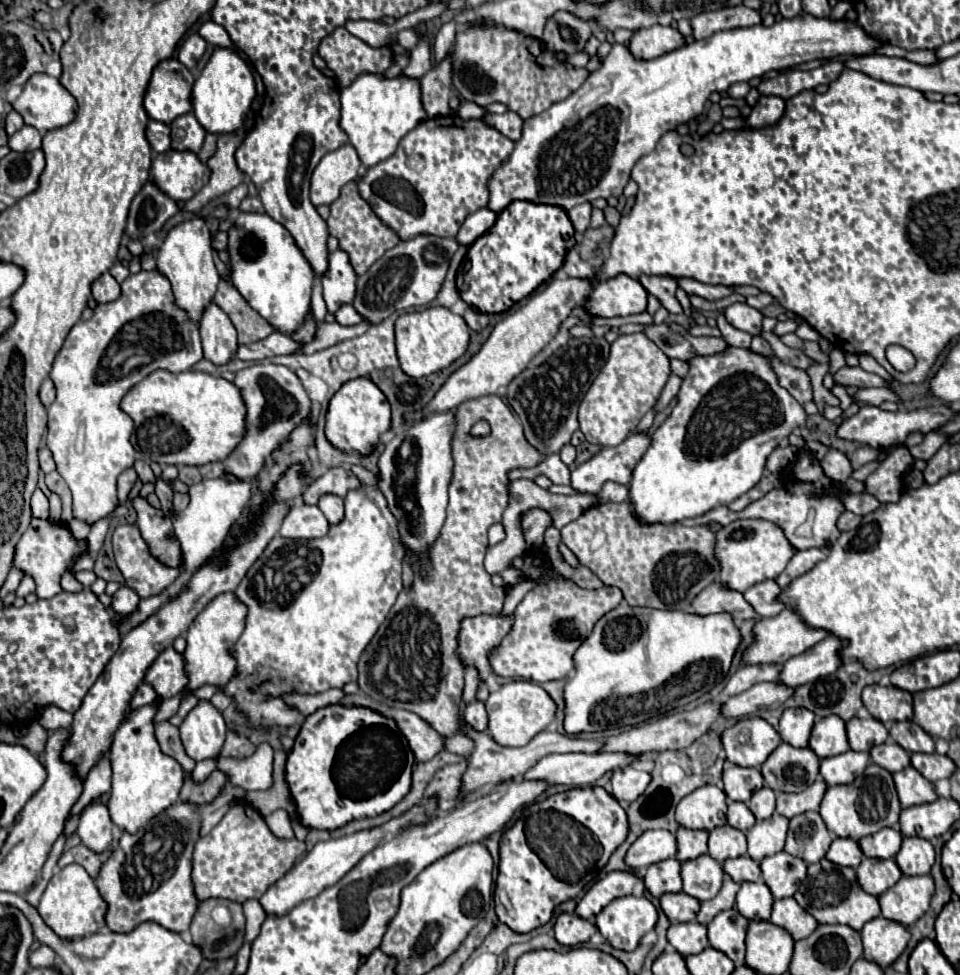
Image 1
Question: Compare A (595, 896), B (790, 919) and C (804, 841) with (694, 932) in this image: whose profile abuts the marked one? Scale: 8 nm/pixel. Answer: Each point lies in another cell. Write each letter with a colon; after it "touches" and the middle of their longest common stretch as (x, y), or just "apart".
A: apart
B: apart
C: apart

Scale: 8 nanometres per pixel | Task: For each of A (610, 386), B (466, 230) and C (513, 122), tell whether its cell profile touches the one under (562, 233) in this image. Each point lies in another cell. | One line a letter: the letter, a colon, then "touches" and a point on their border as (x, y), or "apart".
A: apart
B: touches (484, 232)
C: apart

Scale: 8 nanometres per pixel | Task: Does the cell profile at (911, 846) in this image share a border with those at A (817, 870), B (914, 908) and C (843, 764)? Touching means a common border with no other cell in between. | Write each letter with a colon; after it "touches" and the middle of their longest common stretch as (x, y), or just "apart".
A: apart
B: touches (916, 875)
C: apart

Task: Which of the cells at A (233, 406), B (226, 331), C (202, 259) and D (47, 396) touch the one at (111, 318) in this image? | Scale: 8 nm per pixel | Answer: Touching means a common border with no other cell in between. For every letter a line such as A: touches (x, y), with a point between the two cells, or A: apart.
A: touches (134, 385)
B: touches (200, 341)
C: touches (173, 298)
D: touches (55, 390)

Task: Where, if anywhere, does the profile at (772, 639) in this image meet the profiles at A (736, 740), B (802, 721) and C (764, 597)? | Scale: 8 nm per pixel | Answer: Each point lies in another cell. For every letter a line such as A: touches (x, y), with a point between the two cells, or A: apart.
A: apart
B: apart
C: touches (773, 615)

